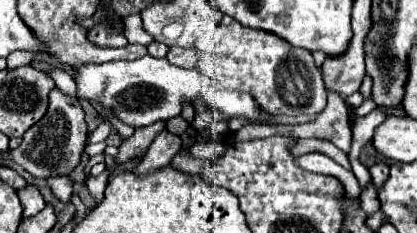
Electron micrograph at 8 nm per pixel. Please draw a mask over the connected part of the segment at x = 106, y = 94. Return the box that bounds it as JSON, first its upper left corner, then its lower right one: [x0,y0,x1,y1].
[72,55,260,129]

